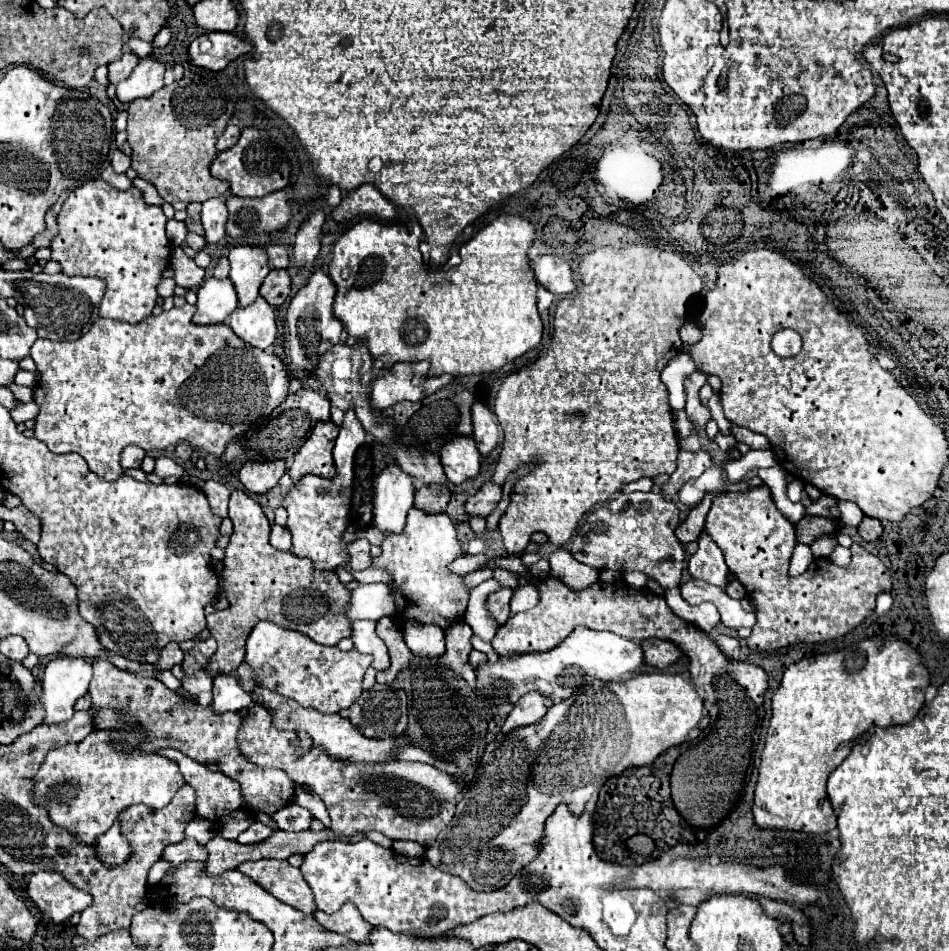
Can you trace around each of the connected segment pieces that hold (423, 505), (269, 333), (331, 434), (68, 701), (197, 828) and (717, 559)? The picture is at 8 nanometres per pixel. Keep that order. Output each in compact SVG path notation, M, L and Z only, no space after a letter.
M423 486L415 492L415 508L427 512L445 512L449 502L449 490L445 486Z
M261 296L251 306L237 308L227 318L227 324L245 344L255 348L265 350L275 342L275 312Z
M319 422L309 440L299 448L295 454L293 464L287 468L293 484L301 480L301 476L315 474L321 478L335 478L335 464L333 464L333 444L337 438L339 428L333 422Z
M59 658L45 666L41 690L41 706L45 714L41 724L65 722L75 714L73 706L87 694L91 672L91 662L83 658Z
M193 820L187 828L185 828L185 838L195 838L201 846L207 844L213 836L217 836L215 824L209 824L205 820Z
M705 534L699 536L699 550L689 560L689 574L721 590L725 590L729 584L729 576L727 576L729 570L723 560L723 554L717 548L717 544Z

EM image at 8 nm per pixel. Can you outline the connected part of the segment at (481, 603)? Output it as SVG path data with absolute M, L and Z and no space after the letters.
M491 578L491 580L475 586L471 596L469 596L469 606L467 606L467 612L465 612L463 620L471 626L473 634L479 636L483 642L491 642L495 632L497 632L497 622L491 618L485 602L487 602L487 596L491 592L497 592L501 588L503 586L499 584L499 580Z

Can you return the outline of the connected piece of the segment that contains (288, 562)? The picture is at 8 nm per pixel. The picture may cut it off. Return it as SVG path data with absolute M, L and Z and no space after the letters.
M241 490L231 494L229 518L233 522L233 534L225 548L225 570L219 574L219 590L231 606L207 616L207 628L217 642L217 650L205 668L211 678L217 674L231 674L243 662L245 640L261 620L297 630L325 646L335 646L341 638L351 636L349 620L343 614L349 590L339 582L333 570L315 570L311 560L275 550L269 544L271 526L267 516L261 506Z

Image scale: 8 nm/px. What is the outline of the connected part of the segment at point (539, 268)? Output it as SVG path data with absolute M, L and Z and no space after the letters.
M537 256L533 260L533 270L537 284L553 294L571 294L577 288L569 264L559 256Z

